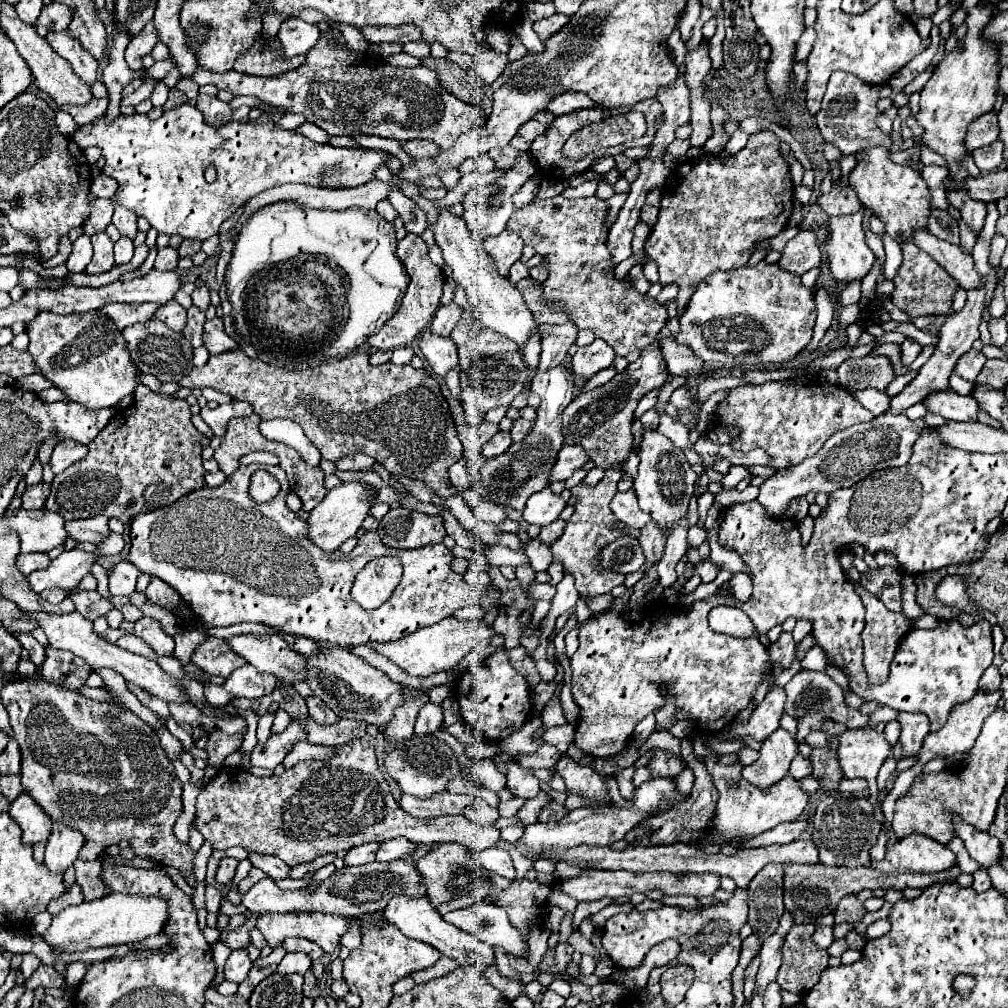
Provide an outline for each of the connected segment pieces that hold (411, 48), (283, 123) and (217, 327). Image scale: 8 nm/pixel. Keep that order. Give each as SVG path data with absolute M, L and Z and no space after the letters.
M413 41L403 44L403 52L418 59L429 56L430 45L424 41Z
M287 113L283 115L279 121L277 121L277 127L281 129L299 129L303 123L307 123L307 119L303 115L293 115L293 113Z
M219 317L205 323L203 345L207 347L207 351L211 355L219 355L219 353L227 351L227 339L231 339L231 337L223 331L223 321Z

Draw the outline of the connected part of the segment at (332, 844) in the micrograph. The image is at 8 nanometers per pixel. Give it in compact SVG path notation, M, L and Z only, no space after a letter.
M355 739L341 745L339 753L331 761L303 761L279 776L255 777L241 767L223 767L197 797L195 827L215 851L225 851L239 845L249 853L275 855L293 867L305 861L313 861L315 857L325 853L341 853L355 845L363 845L369 841L387 841L395 837L405 837L413 843L425 845L437 841L459 841L475 851L485 851L497 845L501 839L497 827L475 825L463 815L437 817L431 821L419 821L407 815L401 807L397 807L389 785L377 767L375 749L369 739Z

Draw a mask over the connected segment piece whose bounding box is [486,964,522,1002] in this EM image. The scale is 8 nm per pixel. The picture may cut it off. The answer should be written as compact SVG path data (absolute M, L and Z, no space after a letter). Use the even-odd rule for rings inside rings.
M496 964L486 969L486 978L491 982L491 985L501 991L505 999L510 1002L521 994L522 984L501 976Z

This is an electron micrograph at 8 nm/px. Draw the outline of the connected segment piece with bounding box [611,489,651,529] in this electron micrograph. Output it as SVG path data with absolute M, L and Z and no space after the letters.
M629 489L625 493L617 493L611 501L611 511L621 523L625 523L627 527L633 527L633 529L641 529L651 521L651 517L639 509L633 489Z

